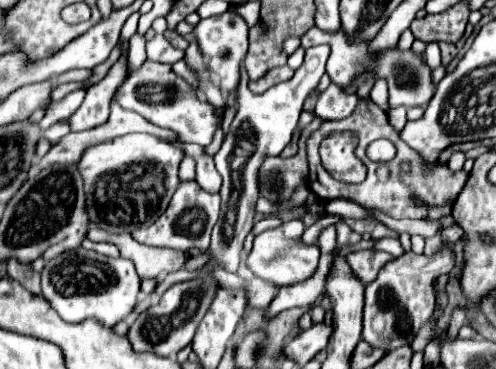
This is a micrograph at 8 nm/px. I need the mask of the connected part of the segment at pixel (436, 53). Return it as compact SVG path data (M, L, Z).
M430 42L430 44L426 46L424 56L426 56L426 64L428 64L432 70L438 68L438 66L440 66L440 48L438 48L438 42Z

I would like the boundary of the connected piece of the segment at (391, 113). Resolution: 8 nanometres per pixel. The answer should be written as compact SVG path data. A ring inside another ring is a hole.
M398 106L398 108L390 108L388 112L388 118L390 118L390 124L394 126L394 130L396 132L400 132L402 128L404 128L404 124L406 124L406 108L404 106Z

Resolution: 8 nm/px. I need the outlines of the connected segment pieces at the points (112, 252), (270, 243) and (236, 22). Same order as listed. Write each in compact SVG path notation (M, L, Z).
M84 240L82 246L88 248L88 250L94 250L94 252L100 252L104 256L110 256L110 258L118 258L120 256L118 246L112 244L112 242L90 242L90 240Z
M300 220L282 222L278 228L272 228L272 230L258 234L254 238L254 248L246 260L248 268L258 278L272 282L276 286L288 286L288 284L296 284L296 282L306 280L308 276L312 276L312 272L318 266L320 250L314 244L302 242L302 234L304 234L304 224Z
M224 12L206 20L200 20L194 26L194 32L190 34L192 40L198 44L204 58L208 58L208 68L212 70L218 88L222 92L234 92L240 84L240 66L248 54L248 26L242 16L236 12Z

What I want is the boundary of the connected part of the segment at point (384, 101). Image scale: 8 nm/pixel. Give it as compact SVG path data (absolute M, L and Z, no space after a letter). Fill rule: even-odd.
M386 78L384 80L376 80L376 84L370 90L370 98L372 102L376 102L382 110L388 110L388 84Z

